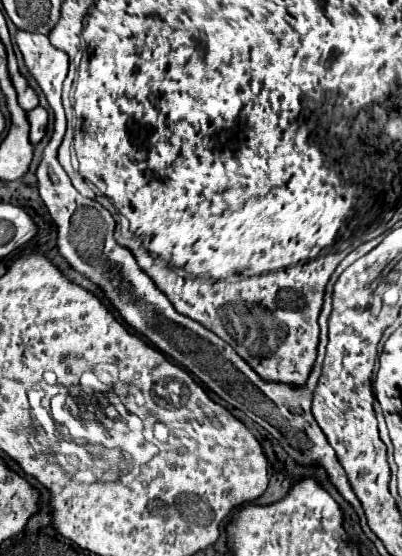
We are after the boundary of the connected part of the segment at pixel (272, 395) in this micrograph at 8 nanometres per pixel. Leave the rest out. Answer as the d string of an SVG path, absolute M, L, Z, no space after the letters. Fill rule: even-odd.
M16 31L16 43L20 53L24 55L24 63L28 67L28 71L34 75L34 79L38 81L38 85L42 87L50 107L54 109L54 135L50 139L50 143L44 149L44 157L40 161L40 167L36 171L38 177L38 191L40 197L44 201L44 205L48 207L48 213L52 215L54 223L58 225L58 251L60 255L84 277L88 277L96 287L100 287L104 291L104 295L108 297L108 301L114 305L114 309L120 313L120 317L144 339L148 339L156 349L160 349L166 357L170 357L174 363L178 363L180 367L184 367L186 371L190 371L194 377L198 377L208 389L212 389L218 397L222 397L226 403L230 403L232 407L240 409L244 415L248 415L252 421L256 421L258 425L262 425L266 431L270 431L280 445L284 447L284 451L298 461L300 465L312 465L312 463L320 463L322 467L326 467L330 481L334 483L334 487L342 493L342 497L354 507L354 511L360 517L362 529L366 533L368 539L374 537L374 533L370 531L368 523L366 523L366 515L364 509L358 501L358 497L354 495L348 479L346 479L346 471L340 465L334 449L330 447L330 443L326 441L326 435L322 433L322 429L318 427L316 419L310 413L310 403L312 403L312 391L316 387L316 381L320 377L320 369L322 369L322 359L324 359L324 349L326 349L326 333L328 333L328 317L330 317L330 309L332 309L332 285L336 283L336 279L340 277L340 273L352 265L356 259L360 259L362 255L366 255L368 251L372 251L382 239L384 235L362 243L358 249L354 249L332 273L328 285L326 285L326 295L324 295L324 305L318 317L318 325L320 325L320 345L318 345L318 359L310 371L308 381L304 383L304 387L294 387L288 383L278 383L278 381L268 381L268 379L258 379L258 375L250 369L250 365L240 359L218 335L214 335L212 331L208 331L204 325L196 323L190 317L180 315L172 303L166 299L166 295L162 291L158 291L158 287L154 285L154 281L138 267L134 255L130 249L122 247L116 243L114 239L114 227L116 221L112 219L112 215L108 213L108 209L104 209L98 201L92 201L88 197L82 197L70 183L66 171L62 169L62 165L58 163L58 147L62 143L64 131L66 131L66 115L64 115L64 107L60 101L60 93L62 93L62 83L66 79L68 73L68 55L60 49L56 49L48 35L40 35L40 33L28 33L28 31Z

